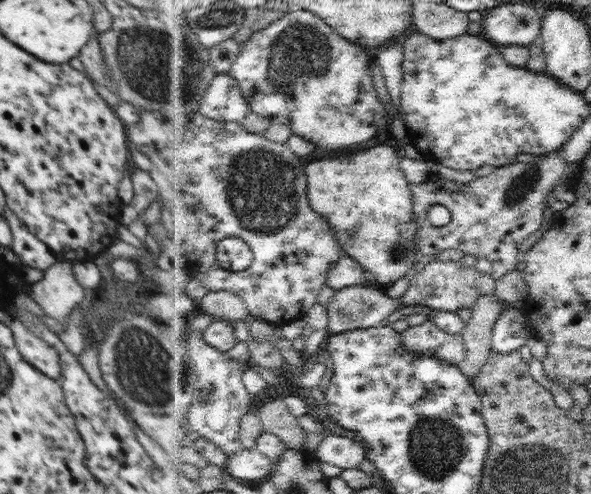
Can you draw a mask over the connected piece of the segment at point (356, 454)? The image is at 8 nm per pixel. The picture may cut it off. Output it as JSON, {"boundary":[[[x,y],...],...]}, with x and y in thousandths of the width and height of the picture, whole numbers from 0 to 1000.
{"boundary":[[[558,879],[545,895],[545,903],[535,919],[541,931],[585,951],[606,947],[616,935],[616,927],[621,927],[623,913],[616,909],[609,895],[596,887]]]}

